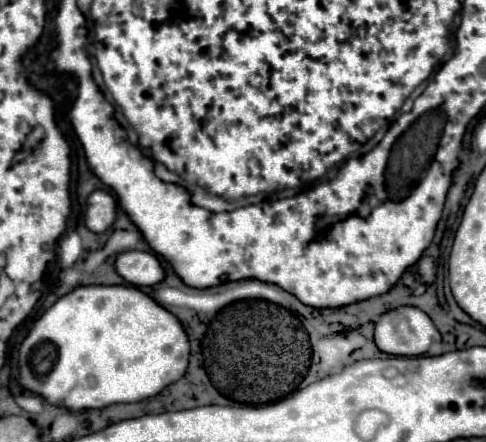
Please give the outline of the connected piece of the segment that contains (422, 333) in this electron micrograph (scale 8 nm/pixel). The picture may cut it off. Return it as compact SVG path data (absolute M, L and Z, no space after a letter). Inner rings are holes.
M415 306L387 310L375 322L375 344L381 352L393 356L421 356L441 334L431 318Z

